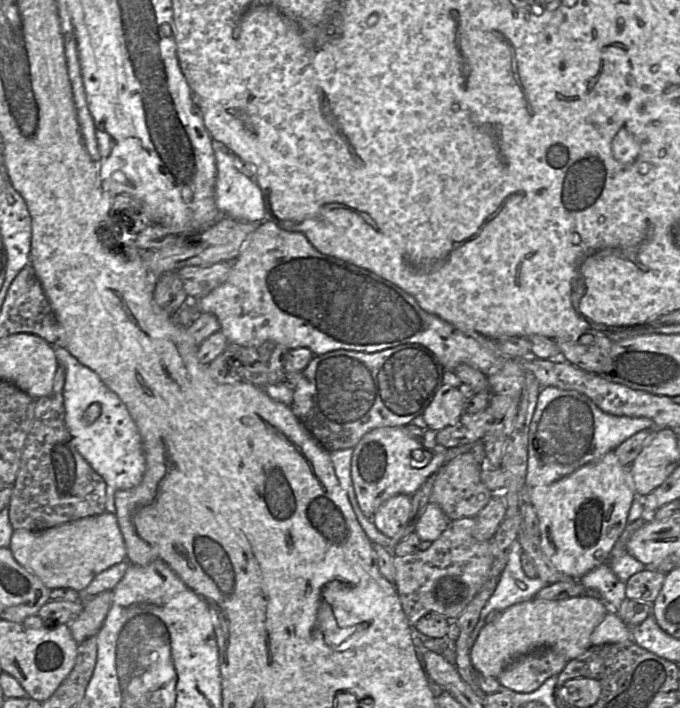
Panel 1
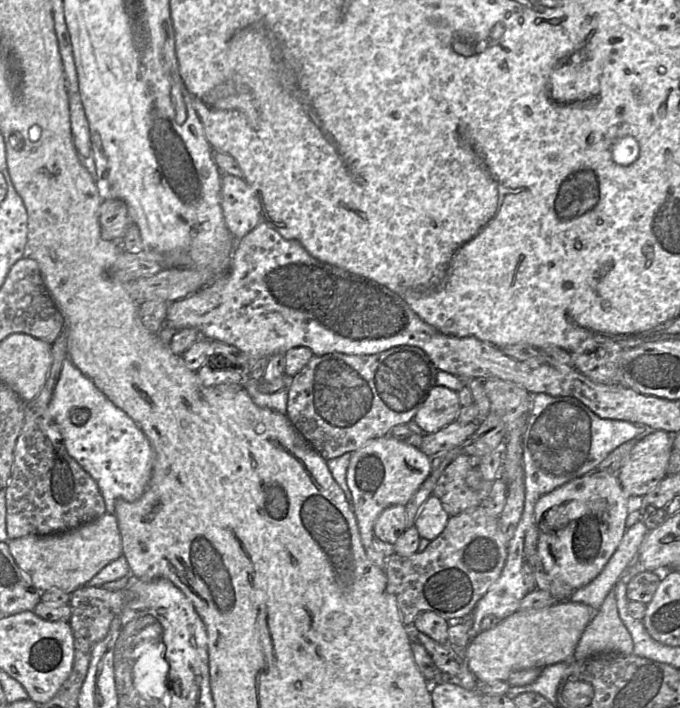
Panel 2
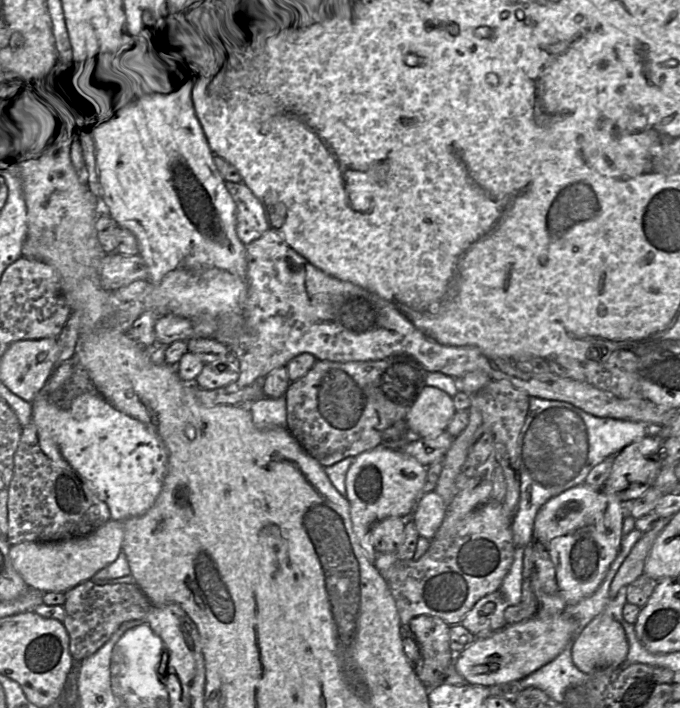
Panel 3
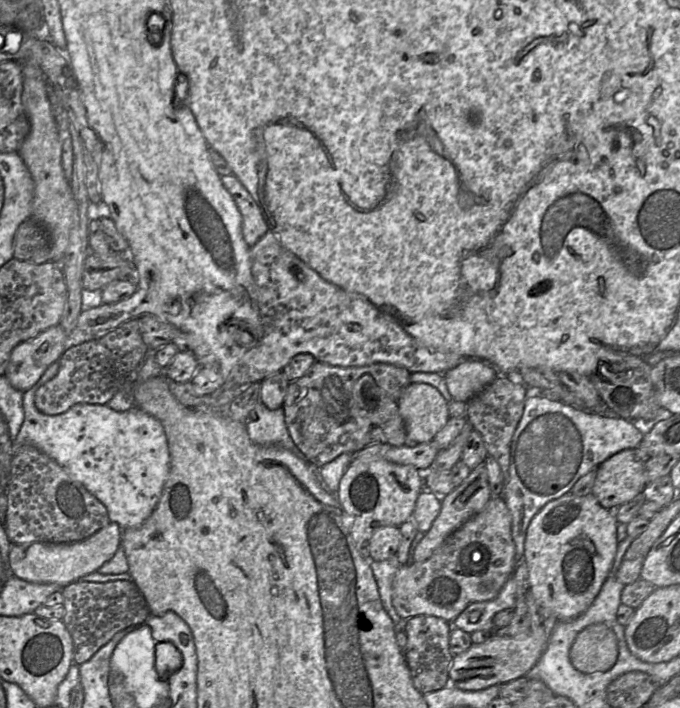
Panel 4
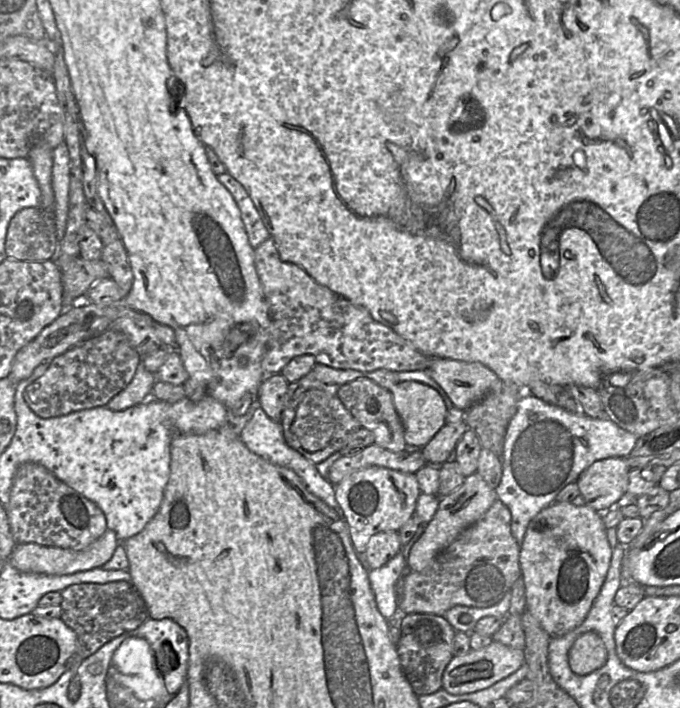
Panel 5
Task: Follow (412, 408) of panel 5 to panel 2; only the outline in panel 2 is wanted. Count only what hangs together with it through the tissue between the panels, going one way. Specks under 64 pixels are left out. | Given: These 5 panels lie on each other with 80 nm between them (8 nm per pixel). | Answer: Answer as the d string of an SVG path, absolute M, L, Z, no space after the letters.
M436 385L415 414L413 421L430 434L453 423L461 408L458 393L444 386Z

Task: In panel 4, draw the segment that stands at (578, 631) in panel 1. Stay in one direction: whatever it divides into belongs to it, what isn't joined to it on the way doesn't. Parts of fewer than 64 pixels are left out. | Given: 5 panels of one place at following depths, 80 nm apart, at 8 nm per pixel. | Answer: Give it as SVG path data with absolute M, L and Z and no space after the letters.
M522 633L515 637L494 636L481 644L474 644L453 657L449 669L450 683L461 690L477 691L502 685L524 677L540 660L547 646L546 635Z

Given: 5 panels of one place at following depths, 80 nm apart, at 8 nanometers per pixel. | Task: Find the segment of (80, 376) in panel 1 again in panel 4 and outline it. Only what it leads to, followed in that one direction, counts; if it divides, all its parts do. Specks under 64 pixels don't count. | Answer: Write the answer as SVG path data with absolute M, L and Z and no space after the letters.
M59 360L46 369L31 389L23 392L24 421L13 441L13 456L22 446L36 447L55 460L106 507L110 522L117 523L122 529L140 526L156 508L169 473L170 453L162 424L137 407L127 411L116 411L108 404L80 403L62 414L43 414L35 406L35 393L39 387L55 377L58 370Z

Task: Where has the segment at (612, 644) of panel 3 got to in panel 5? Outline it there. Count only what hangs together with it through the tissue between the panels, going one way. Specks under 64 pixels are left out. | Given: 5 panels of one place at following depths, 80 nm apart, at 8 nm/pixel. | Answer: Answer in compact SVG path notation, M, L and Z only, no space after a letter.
M589 631L578 637L569 651L569 665L579 676L601 668L607 661L607 650L601 637Z

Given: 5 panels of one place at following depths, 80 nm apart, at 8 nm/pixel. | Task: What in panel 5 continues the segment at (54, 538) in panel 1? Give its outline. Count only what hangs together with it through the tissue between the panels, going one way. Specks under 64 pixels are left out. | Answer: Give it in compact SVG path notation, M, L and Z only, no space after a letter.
M107 529L102 536L83 549L64 549L38 543L15 543L8 562L17 570L47 575L65 575L101 567L113 555L119 544L116 533Z

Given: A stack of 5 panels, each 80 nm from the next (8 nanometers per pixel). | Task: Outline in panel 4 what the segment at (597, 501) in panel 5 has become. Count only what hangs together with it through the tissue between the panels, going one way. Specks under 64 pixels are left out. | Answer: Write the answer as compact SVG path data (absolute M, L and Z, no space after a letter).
M638 449L622 450L595 470L596 477L591 493L600 505L616 509L643 492L648 484L645 461L638 456Z

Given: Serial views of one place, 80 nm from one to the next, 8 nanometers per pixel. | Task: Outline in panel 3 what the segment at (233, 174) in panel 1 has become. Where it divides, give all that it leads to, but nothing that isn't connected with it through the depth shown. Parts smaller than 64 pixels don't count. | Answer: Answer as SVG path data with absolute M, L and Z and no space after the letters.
M224 180L224 184L236 206L237 236L247 245L269 228L263 206L242 181Z

